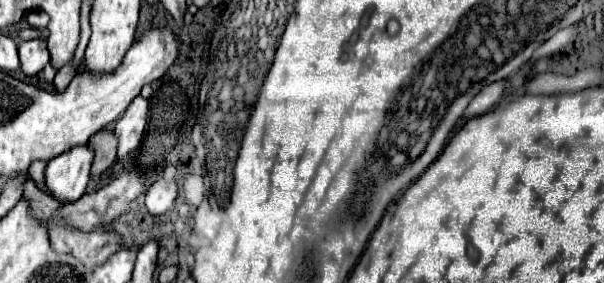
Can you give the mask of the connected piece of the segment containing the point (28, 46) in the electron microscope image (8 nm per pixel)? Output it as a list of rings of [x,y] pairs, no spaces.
[[[42,38],[20,42],[18,44],[18,54],[20,54],[22,72],[28,74],[28,76],[36,76],[50,62],[50,54],[48,54],[46,42]]]

